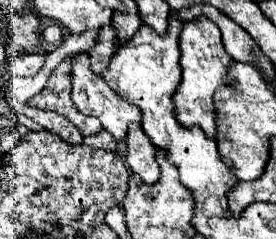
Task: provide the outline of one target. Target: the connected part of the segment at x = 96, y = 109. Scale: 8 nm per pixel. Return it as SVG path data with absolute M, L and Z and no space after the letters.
M74 53L70 55L70 63L72 63L72 101L76 105L76 109L84 115L96 117L102 123L102 129L108 131L114 139L124 141L126 139L126 129L128 123L140 123L140 109L124 99L120 99L112 87L108 87L108 83L90 69L90 57L88 53Z

